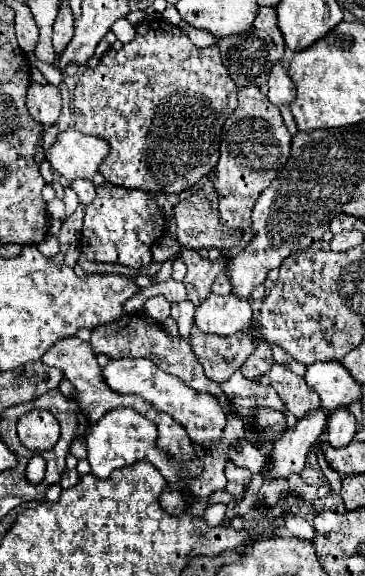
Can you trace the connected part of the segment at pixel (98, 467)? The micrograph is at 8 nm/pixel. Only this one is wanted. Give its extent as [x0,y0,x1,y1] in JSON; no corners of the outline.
[86,408,202,514]

